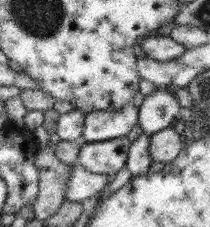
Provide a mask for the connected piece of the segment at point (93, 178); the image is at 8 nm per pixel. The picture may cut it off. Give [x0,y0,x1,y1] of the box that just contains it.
[64,163,111,202]

